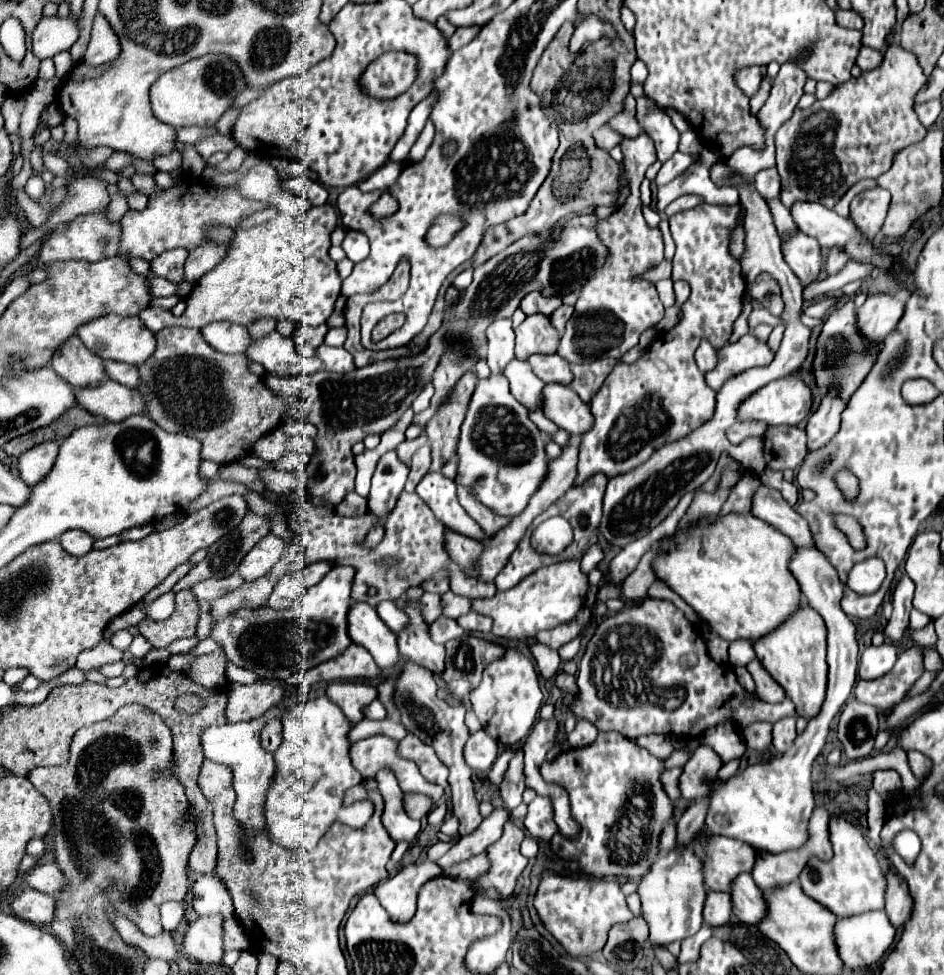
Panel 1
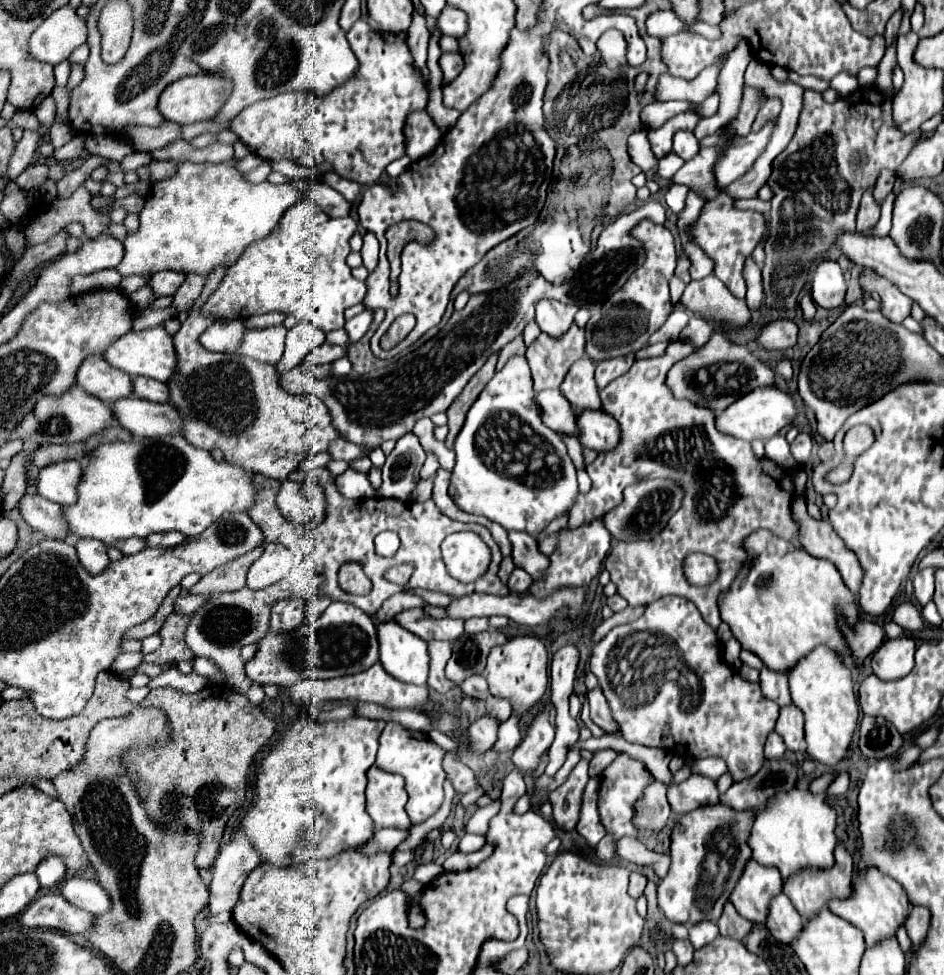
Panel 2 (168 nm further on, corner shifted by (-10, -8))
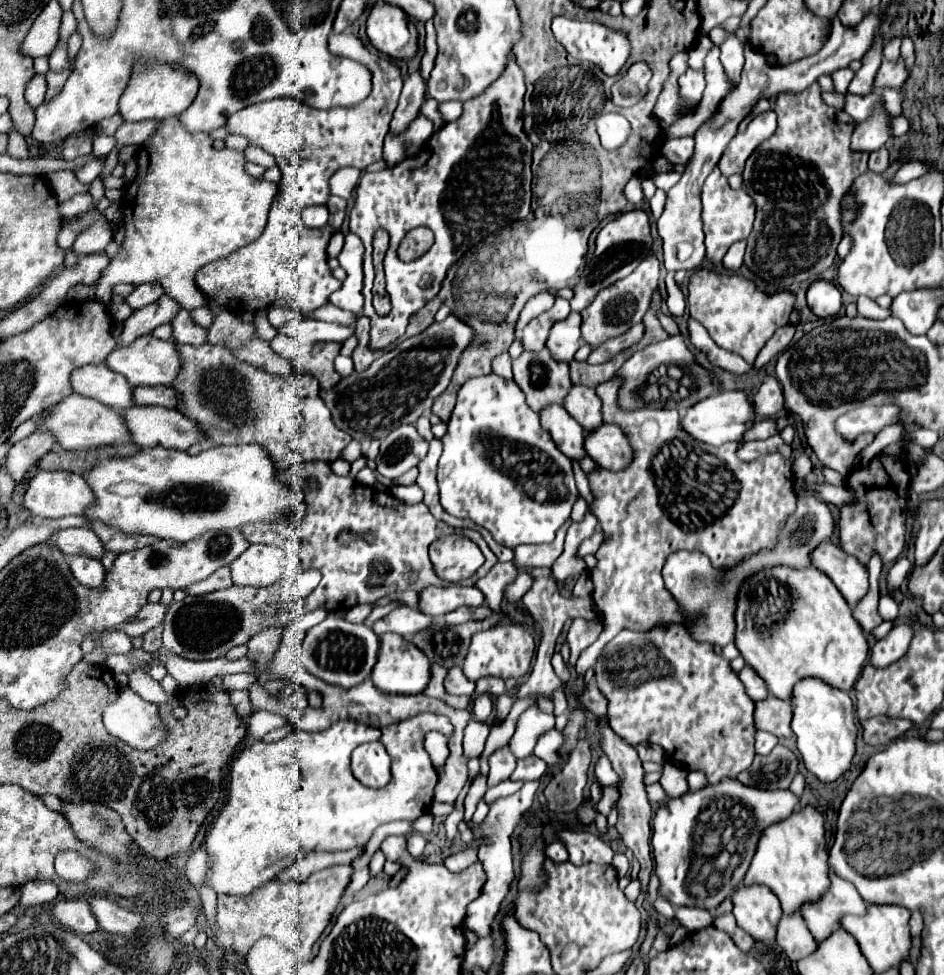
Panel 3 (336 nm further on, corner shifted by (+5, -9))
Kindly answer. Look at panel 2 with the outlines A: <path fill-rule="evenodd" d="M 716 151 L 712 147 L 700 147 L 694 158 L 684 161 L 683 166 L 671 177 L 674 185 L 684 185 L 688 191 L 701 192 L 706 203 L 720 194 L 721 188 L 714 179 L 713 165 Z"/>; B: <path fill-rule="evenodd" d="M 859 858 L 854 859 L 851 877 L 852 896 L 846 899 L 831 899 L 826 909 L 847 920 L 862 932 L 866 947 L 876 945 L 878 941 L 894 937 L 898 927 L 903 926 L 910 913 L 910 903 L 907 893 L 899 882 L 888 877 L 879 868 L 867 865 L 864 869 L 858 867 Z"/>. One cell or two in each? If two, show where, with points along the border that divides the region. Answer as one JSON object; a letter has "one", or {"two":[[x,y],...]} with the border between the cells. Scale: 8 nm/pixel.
{"A":"one","B":"one"}

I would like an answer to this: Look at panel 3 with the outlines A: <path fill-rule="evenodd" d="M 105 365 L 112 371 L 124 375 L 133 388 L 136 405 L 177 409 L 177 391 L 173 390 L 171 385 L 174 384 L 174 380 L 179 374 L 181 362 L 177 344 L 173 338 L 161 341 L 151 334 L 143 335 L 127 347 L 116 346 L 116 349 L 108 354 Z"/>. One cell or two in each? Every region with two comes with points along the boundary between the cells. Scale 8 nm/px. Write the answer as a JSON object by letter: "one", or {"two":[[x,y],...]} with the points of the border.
{"A":{"two":[[170,386],[157,384],[151,386],[140,385],[133,388]]}}

